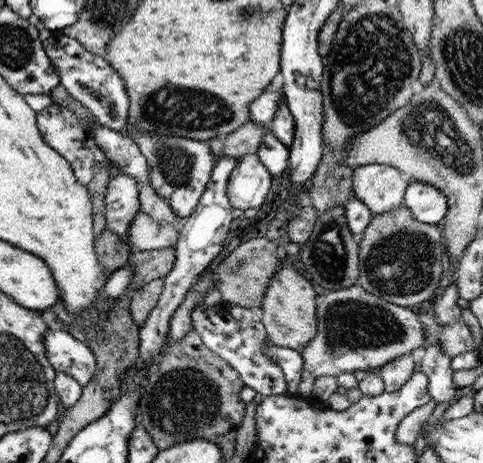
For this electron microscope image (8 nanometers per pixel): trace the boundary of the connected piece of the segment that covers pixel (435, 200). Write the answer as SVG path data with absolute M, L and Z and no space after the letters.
M413 180L407 186L403 205L419 222L429 225L441 222L448 212L446 196L438 188Z

